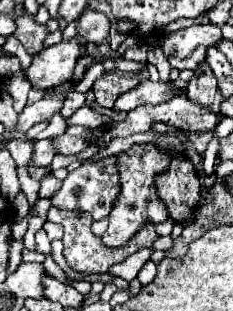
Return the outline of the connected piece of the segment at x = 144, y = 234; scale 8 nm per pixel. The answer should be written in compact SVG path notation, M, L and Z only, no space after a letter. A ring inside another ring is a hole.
M50 207L48 211L48 221L54 221L54 223L60 223L64 227L64 259L66 263L82 273L82 275L92 275L92 273L104 273L104 271L110 271L112 265L124 261L128 255L136 253L138 249L142 247L152 247L154 241L158 239L158 233L156 233L156 227L154 223L146 223L146 225L140 225L140 229L136 231L134 237L130 237L130 241L122 247L116 247L116 249L110 249L102 243L102 237L94 235L92 233L92 217L90 213L84 213L84 211L64 211L64 209L56 209L56 207Z

